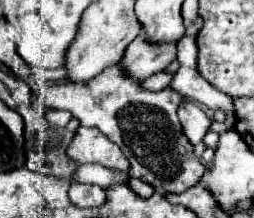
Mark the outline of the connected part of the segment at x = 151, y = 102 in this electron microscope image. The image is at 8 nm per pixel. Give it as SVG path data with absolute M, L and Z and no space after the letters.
M110 66L96 78L74 84L54 84L42 92L46 108L70 110L80 126L98 128L106 138L120 146L130 162L128 178L140 178L162 194L184 192L202 182L206 172L204 162L194 154L194 146L184 136L178 120L178 104L182 96L170 88L162 92L148 92L140 82L124 76L120 66Z

